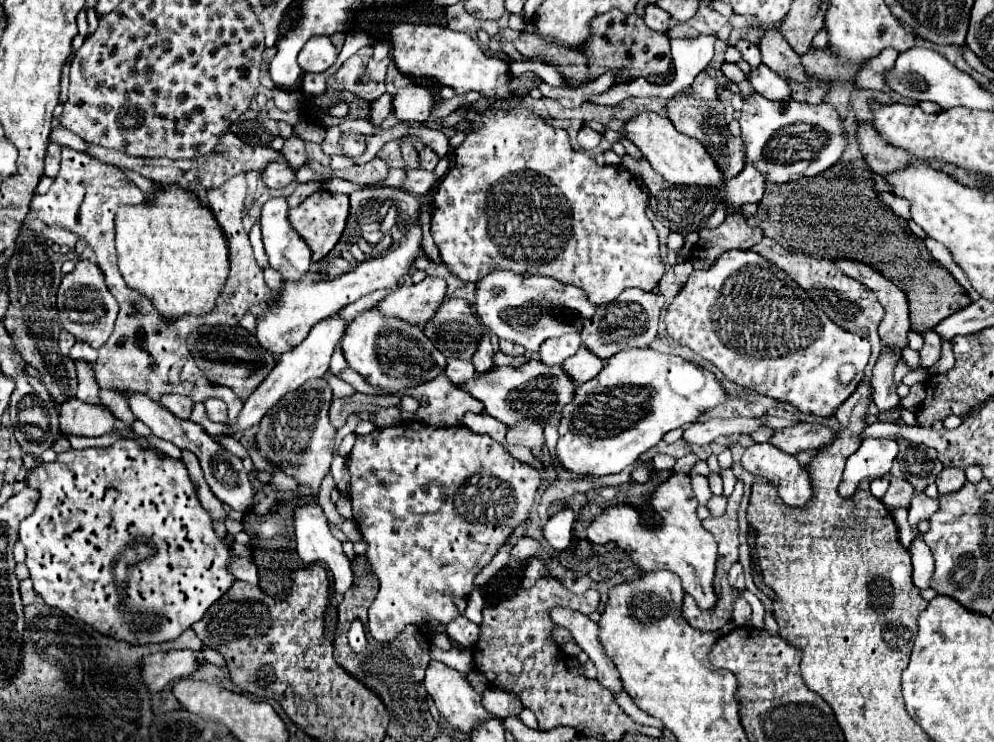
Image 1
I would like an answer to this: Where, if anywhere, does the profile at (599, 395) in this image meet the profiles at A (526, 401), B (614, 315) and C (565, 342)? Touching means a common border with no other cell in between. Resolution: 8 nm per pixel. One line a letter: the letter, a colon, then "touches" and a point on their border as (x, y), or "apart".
A: touches (565, 405)
B: touches (626, 349)
C: apart

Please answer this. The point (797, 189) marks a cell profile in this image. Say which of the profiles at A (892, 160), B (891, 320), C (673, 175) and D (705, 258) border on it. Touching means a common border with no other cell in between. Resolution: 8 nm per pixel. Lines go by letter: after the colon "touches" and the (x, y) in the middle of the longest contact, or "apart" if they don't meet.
A: touches (868, 164)
B: touches (886, 279)
C: apart
D: touches (756, 226)

